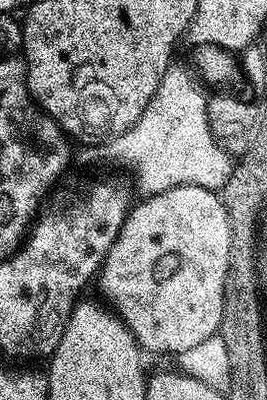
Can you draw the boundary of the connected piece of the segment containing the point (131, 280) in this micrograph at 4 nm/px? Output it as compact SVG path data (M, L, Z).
M174 186L170 190L165 190L159 194L152 194L141 199L143 202L133 207L127 214L112 248L106 253L106 261L102 264L100 279L102 278L105 288L108 290L113 307L121 316L122 320L133 332L134 338L143 351L154 354L174 354L181 356L188 352L188 348L193 348L195 344L201 344L208 340L213 334L219 333L222 324L222 309L224 308L224 296L226 295L226 277L230 267L230 245L232 244L232 232L230 231L230 221L226 206L222 203L221 197L215 191L205 190L199 186Z

